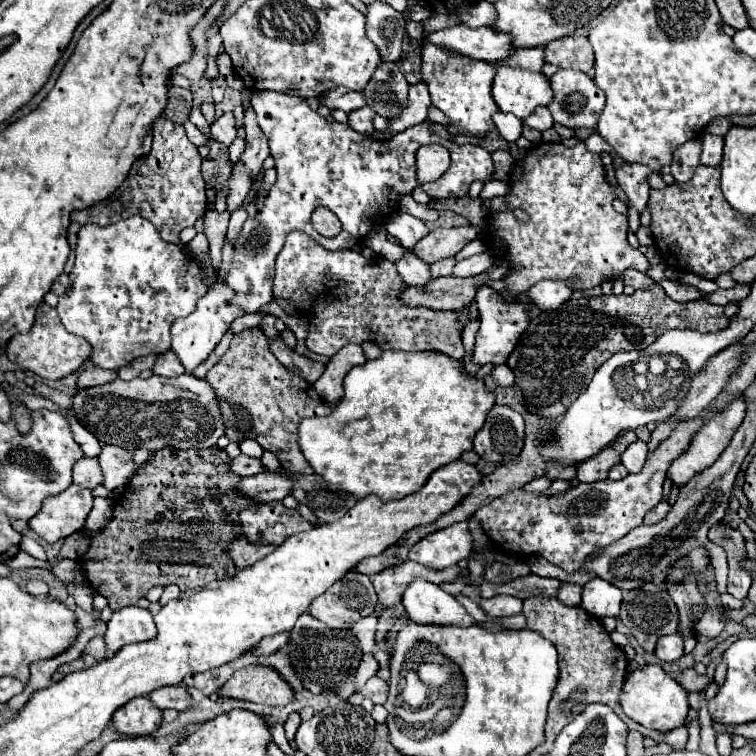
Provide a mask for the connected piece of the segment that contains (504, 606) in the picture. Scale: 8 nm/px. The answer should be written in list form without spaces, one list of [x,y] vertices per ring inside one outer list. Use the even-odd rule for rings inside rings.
[[[493,596],[489,600],[481,598],[479,606],[491,618],[505,618],[505,616],[517,616],[521,612],[523,602],[519,598],[511,598],[511,596]]]

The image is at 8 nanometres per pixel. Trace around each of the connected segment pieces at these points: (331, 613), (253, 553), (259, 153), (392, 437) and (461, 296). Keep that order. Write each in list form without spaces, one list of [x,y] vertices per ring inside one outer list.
[[[355,574],[355,580],[337,580],[323,596],[315,598],[309,614],[327,626],[353,626],[357,620],[371,616],[377,594],[369,576]]]
[[[241,536],[229,544],[229,556],[239,570],[259,562],[273,550],[275,550],[275,544],[251,544],[245,536]]]
[[[249,108],[245,112],[245,132],[247,132],[247,136],[245,136],[247,146],[245,146],[245,152],[241,154],[239,160],[243,162],[243,166],[245,166],[247,174],[251,176],[251,180],[255,180],[259,170],[261,170],[261,166],[263,166],[263,162],[265,162],[265,158],[269,156],[269,140],[259,130],[259,124],[255,120],[253,108]]]
[[[387,350],[379,358],[351,368],[345,384],[345,396],[329,416],[301,420],[299,446],[315,474],[357,498],[375,494],[381,500],[395,500],[417,492],[437,468],[457,460],[465,450],[473,450],[473,438],[495,404],[495,392],[489,392],[483,380],[465,376],[463,362],[441,352]]]
[[[497,260],[489,270],[469,276],[469,278],[433,278],[427,288],[407,288],[403,292],[403,302],[411,306],[427,306],[435,310],[463,310],[473,304],[475,292],[493,280],[503,280],[507,276],[507,264]]]

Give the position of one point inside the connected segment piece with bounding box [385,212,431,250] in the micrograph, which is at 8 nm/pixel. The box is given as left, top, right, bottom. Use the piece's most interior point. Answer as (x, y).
(407, 229)

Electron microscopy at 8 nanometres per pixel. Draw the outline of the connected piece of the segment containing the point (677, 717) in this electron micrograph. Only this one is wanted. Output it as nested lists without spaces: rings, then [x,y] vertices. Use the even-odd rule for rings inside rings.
[[[645,664],[637,670],[633,670],[623,684],[623,692],[619,696],[619,704],[623,708],[623,712],[635,720],[641,726],[653,728],[657,732],[671,732],[679,726],[683,726],[685,718],[687,718],[687,692],[671,678],[667,676],[661,666],[657,664]]]

